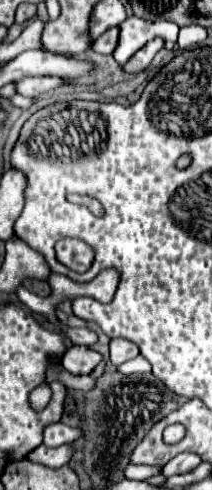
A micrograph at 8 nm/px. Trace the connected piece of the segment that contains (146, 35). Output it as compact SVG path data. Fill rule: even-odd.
M128 17L118 27L120 27L118 47L112 53L118 65L124 65L140 47L144 47L154 37L162 37L164 41L176 43L180 29L176 23L170 23L170 21L146 23L144 19L138 19L138 17Z

